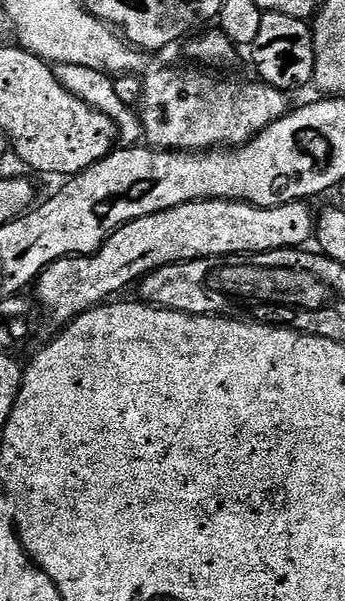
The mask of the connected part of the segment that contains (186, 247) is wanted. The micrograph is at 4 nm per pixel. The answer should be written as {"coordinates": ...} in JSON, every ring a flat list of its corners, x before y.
{"coordinates":[[193,200,184,206,176,206,172,210,164,210,156,214,148,214,144,218,136,218,118,229,102,244,99,252,90,256,65,256,52,262,39,274,36,281,38,296,36,304,42,312,57,326,65,326,75,316,82,316,109,301,117,292,126,287,137,285,143,276,155,272,169,264,183,264,185,260,199,260,209,256,240,256,256,252,272,252,276,248,301,249,307,239,313,237,316,223,315,213,310,213,311,205,306,202,282,204,278,208,257,208,240,200]]}

